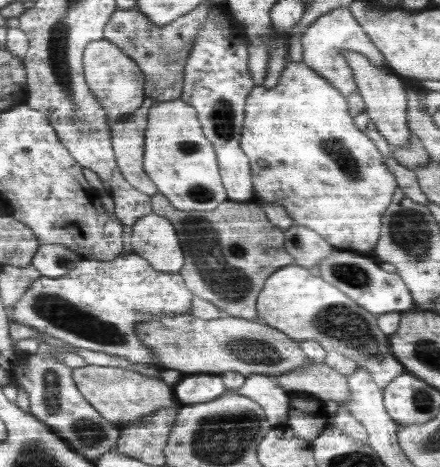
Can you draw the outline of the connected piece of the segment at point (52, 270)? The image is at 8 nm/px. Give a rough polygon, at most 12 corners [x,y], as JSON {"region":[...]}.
{"region":[[38,244],[32,265],[59,278],[82,256],[62,244]]}

